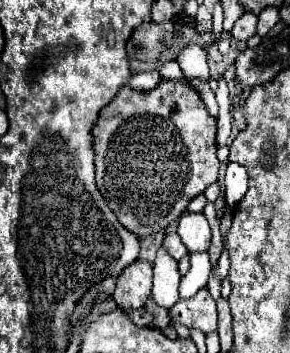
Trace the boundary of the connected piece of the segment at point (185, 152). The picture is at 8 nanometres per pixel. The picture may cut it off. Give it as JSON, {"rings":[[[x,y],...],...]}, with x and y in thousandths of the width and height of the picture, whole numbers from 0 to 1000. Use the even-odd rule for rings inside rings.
{"rings":[[[552,229],[524,258],[421,246],[393,286],[352,309],[324,360],[324,433],[331,524],[407,626],[483,671],[538,666],[614,626],[648,575],[724,518],[752,513],[759,456],[745,450],[745,331],[710,314],[690,269],[648,235]]]}

